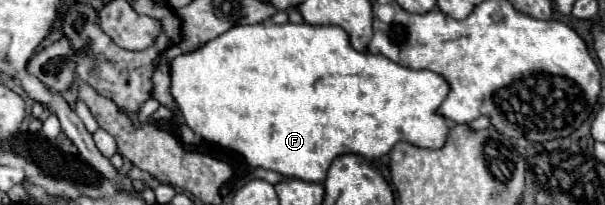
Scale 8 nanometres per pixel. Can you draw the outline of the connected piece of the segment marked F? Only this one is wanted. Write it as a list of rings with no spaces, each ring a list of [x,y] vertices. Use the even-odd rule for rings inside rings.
[[[286,23],[286,25],[236,25],[230,31],[222,33],[218,39],[206,43],[202,49],[188,53],[188,55],[180,55],[172,61],[172,95],[180,107],[180,113],[184,115],[188,127],[196,133],[200,133],[206,141],[218,143],[222,147],[234,149],[240,155],[244,155],[246,163],[250,167],[262,167],[262,169],[272,169],[278,171],[286,177],[296,177],[296,179],[304,179],[304,181],[314,181],[320,183],[326,179],[328,167],[330,163],[344,153],[354,153],[354,155],[362,155],[366,161],[374,161],[380,159],[382,155],[386,155],[398,141],[406,141],[410,145],[416,147],[424,147],[424,149],[442,149],[446,145],[446,139],[450,135],[450,127],[448,127],[448,119],[438,115],[438,107],[442,105],[442,101],[446,99],[450,85],[448,81],[434,73],[434,71],[416,71],[410,67],[402,67],[390,59],[386,59],[384,55],[372,55],[372,53],[360,53],[350,45],[350,37],[342,27],[334,27],[334,25],[296,25],[296,23]]]

